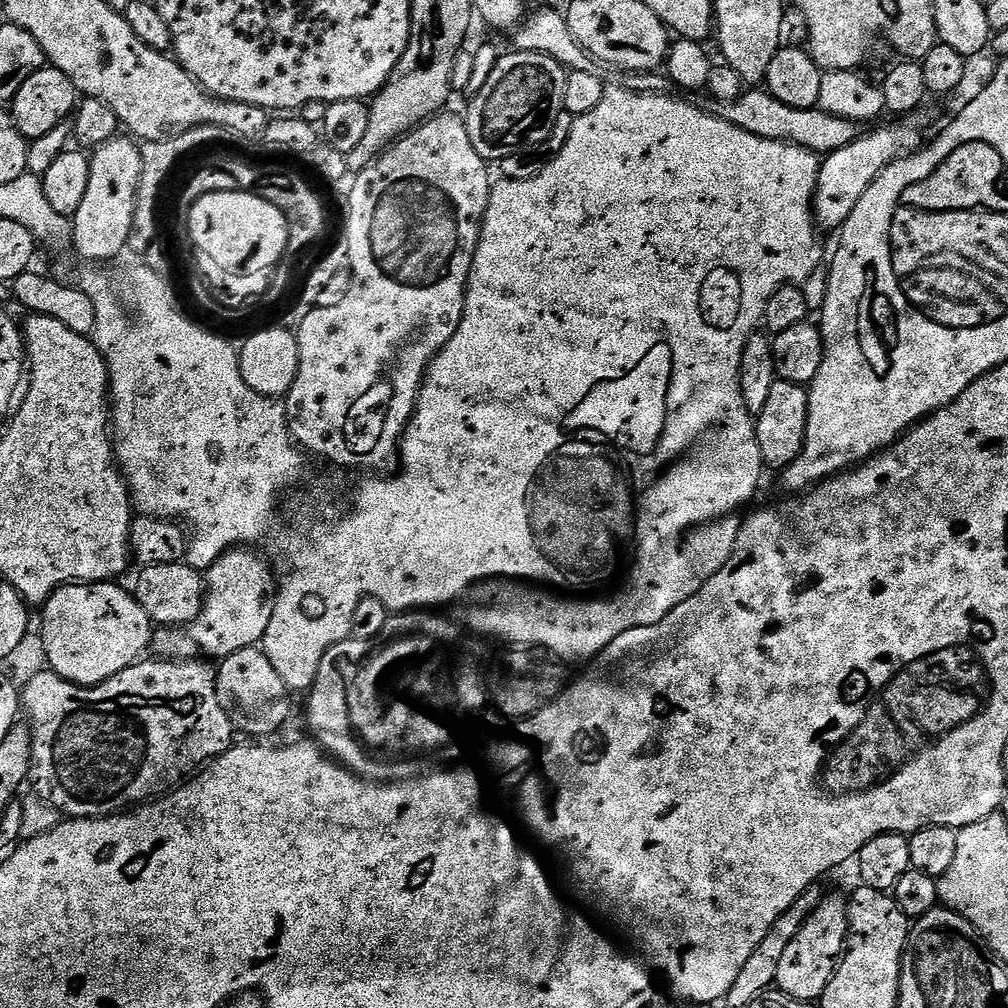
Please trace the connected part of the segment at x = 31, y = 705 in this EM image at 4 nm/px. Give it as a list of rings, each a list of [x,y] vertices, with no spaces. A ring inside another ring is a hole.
[[[159,658],[141,659],[132,664],[126,670],[114,674],[106,682],[96,684],[92,688],[83,688],[81,684],[71,684],[66,678],[62,678],[56,672],[43,670],[36,672],[28,680],[28,685],[22,688],[22,708],[30,721],[32,729],[32,771],[30,784],[33,784],[35,795],[48,804],[52,804],[61,814],[68,818],[78,820],[95,820],[102,816],[115,816],[139,806],[153,798],[159,798],[172,791],[173,788],[183,785],[197,770],[221,756],[229,748],[233,747],[232,732],[234,725],[228,716],[228,711],[222,706],[216,689],[217,669],[207,659],[195,660],[162,660]]]

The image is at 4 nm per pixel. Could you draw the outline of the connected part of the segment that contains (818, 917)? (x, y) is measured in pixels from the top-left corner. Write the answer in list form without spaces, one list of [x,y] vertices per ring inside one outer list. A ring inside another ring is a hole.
[[[832,894],[825,895],[818,910],[814,910],[814,914],[806,918],[802,930],[794,934],[794,942],[786,946],[786,954],[782,954],[782,962],[778,962],[775,987],[796,1000],[819,1001],[834,978],[847,946],[848,900]]]

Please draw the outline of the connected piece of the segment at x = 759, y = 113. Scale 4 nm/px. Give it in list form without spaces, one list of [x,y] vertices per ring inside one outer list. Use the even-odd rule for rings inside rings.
[[[756,86],[745,90],[738,98],[725,100],[719,105],[720,119],[746,130],[750,134],[758,134],[758,138],[781,140],[784,144],[796,144],[817,154],[827,154],[834,150],[842,150],[842,146],[850,146],[862,134],[857,121],[847,120],[829,112],[815,108],[795,108],[786,106],[786,102],[778,102],[763,87]]]

